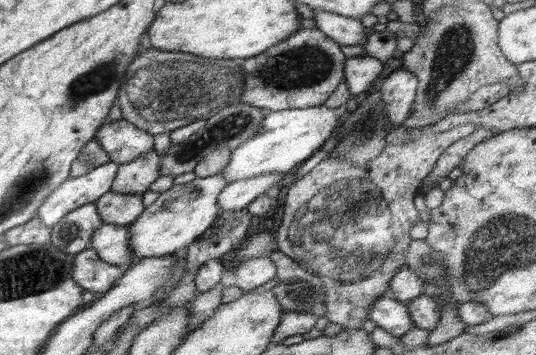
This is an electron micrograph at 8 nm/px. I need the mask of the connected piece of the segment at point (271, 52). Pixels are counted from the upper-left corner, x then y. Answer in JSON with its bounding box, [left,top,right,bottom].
[239,28,347,111]

